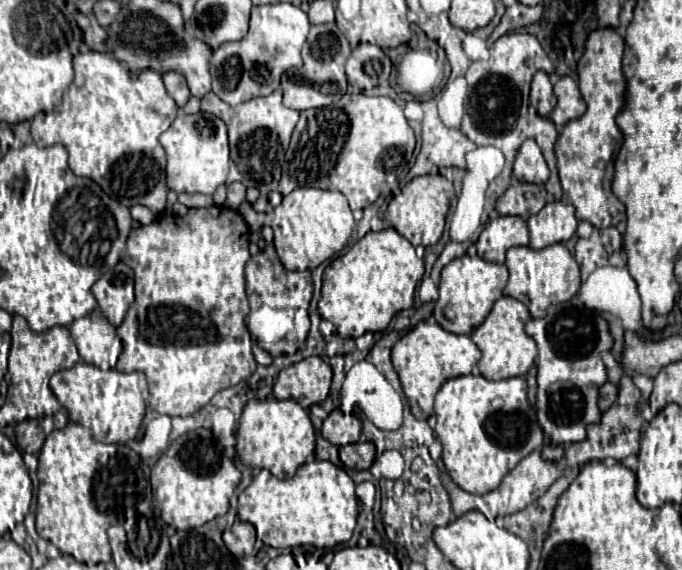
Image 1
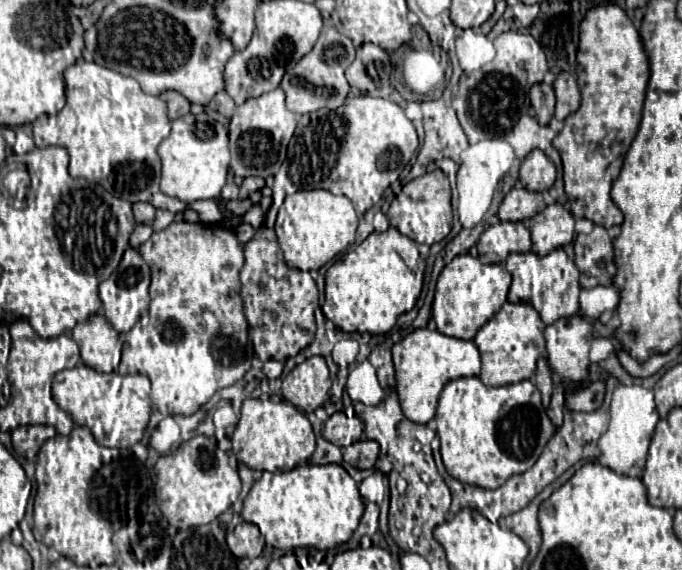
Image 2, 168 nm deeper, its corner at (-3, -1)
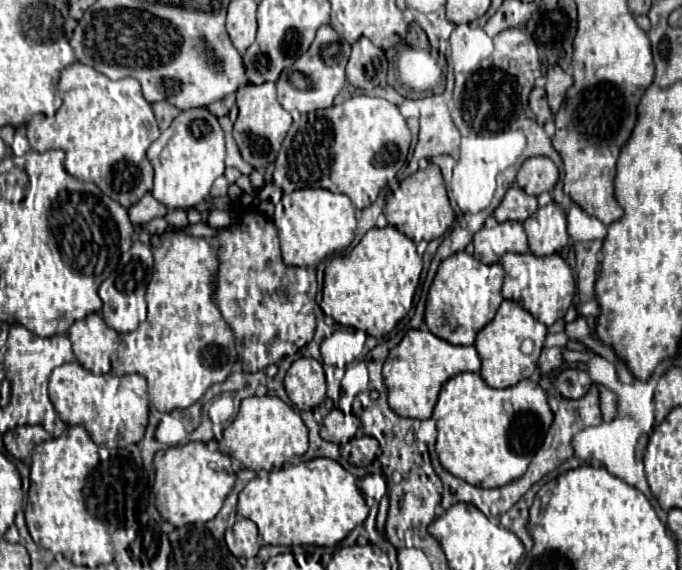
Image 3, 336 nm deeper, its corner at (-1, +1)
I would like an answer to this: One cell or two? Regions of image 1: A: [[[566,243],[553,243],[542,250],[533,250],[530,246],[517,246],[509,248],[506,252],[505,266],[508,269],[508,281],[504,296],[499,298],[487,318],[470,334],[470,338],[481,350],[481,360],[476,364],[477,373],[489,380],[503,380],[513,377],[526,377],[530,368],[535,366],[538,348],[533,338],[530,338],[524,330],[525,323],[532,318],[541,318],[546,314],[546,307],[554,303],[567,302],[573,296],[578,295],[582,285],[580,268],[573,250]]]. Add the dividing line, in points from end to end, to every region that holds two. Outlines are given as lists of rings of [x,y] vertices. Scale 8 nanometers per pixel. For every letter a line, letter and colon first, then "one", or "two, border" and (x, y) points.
A: two, border (504, 295), (518, 299), (532, 316)

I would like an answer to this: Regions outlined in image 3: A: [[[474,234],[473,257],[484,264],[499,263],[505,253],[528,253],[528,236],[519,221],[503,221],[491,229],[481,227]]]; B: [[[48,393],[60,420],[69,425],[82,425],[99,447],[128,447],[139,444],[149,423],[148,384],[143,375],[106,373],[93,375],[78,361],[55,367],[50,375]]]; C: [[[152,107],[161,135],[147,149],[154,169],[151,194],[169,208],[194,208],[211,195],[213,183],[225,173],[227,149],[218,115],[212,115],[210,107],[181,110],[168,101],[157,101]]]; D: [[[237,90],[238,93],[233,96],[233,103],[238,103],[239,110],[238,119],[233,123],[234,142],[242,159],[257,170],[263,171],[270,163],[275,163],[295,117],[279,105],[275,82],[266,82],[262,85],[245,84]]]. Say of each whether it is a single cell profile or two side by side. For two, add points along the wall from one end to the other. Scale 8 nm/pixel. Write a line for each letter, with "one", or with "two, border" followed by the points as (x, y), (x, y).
A: one
B: one
C: two, border (182, 110), (171, 122), (161, 131)
D: one

